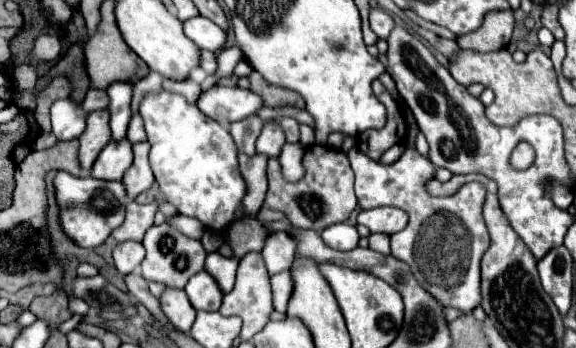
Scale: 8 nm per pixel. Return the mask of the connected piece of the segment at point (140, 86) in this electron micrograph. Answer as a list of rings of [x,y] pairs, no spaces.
[[[150,71],[144,79],[140,79],[134,85],[134,99],[132,99],[132,111],[138,113],[138,105],[140,105],[140,97],[144,91],[160,91],[162,89],[162,75]]]

